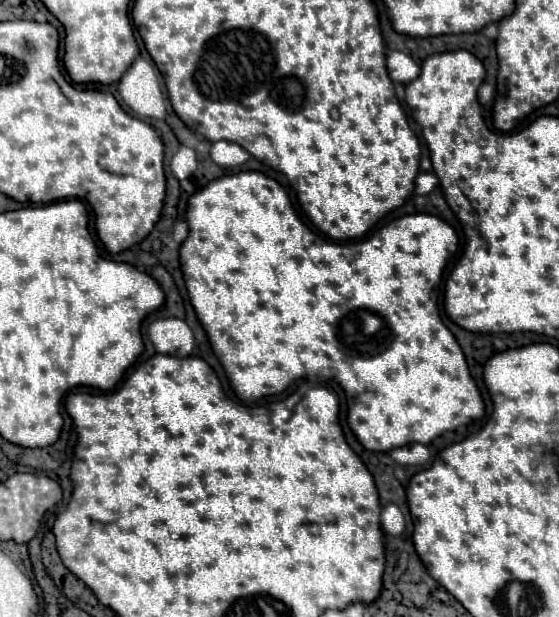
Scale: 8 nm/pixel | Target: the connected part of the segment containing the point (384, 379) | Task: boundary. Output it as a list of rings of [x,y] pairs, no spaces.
[[[242,171],[238,175],[228,175],[210,181],[204,189],[194,193],[188,201],[186,211],[190,235],[182,243],[180,249],[180,261],[182,271],[186,279],[186,287],[190,293],[190,301],[194,305],[194,311],[202,323],[202,327],[208,333],[208,339],[212,343],[212,349],[220,363],[224,365],[224,371],[234,387],[234,393],[242,401],[258,401],[262,397],[278,395],[286,390],[293,381],[308,376],[334,377],[337,383],[348,395],[348,425],[358,437],[358,441],[370,449],[370,451],[390,451],[396,447],[404,447],[410,443],[430,443],[438,435],[446,431],[454,431],[456,427],[470,423],[474,419],[480,419],[484,415],[484,399],[480,395],[480,389],[476,381],[470,375],[466,357],[456,341],[456,337],[450,333],[450,329],[442,323],[440,311],[438,311],[438,285],[442,281],[442,271],[448,263],[448,259],[458,249],[458,235],[456,231],[444,223],[442,219],[434,215],[406,215],[398,221],[392,221],[390,225],[382,227],[382,239],[370,237],[366,241],[356,243],[334,243],[330,239],[314,237],[314,231],[306,227],[300,217],[296,215],[288,193],[272,179],[266,177],[260,171]]]

